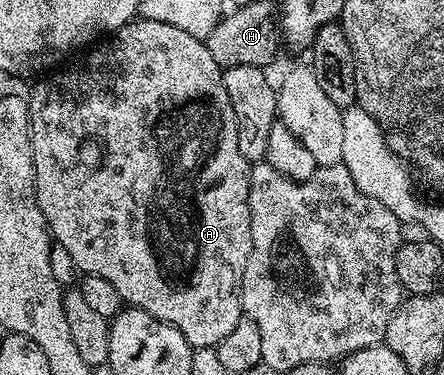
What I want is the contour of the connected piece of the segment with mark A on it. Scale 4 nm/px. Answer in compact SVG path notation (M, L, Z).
M142 17L127 22L99 44L93 45L88 52L81 62L73 66L65 65L60 68L65 70L57 69L52 72L57 74L49 78L41 77L41 82L33 88L32 94L27 95L28 123L32 125L36 199L38 208L42 208L48 233L55 245L70 252L70 260L74 260L81 275L102 276L102 280L107 280L116 289L121 303L134 310L150 312L150 316L178 328L178 332L182 332L182 336L186 336L188 343L195 349L214 348L226 340L226 335L242 316L240 285L252 247L248 203L250 164L242 152L238 152L238 124L230 96L226 96L224 70L216 63L214 56L210 56L207 41L190 36L190 32L182 32L182 28L174 28L174 24L162 24L162 20Z

